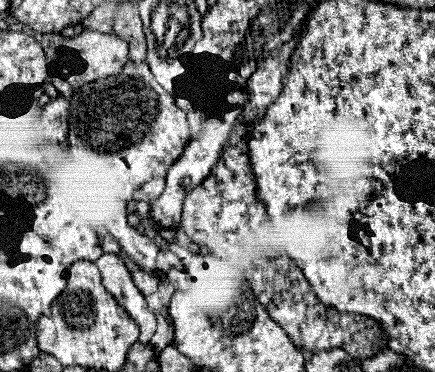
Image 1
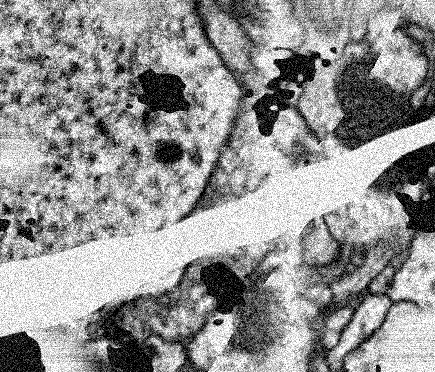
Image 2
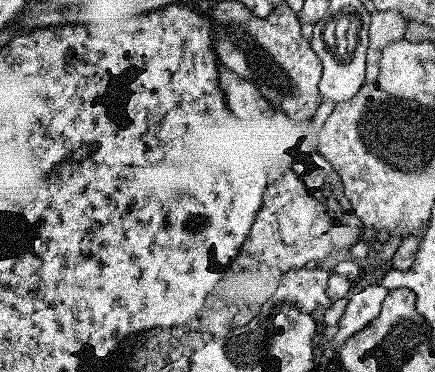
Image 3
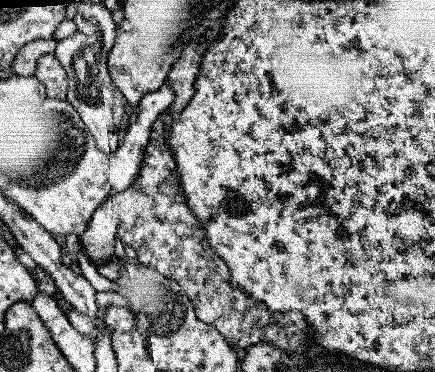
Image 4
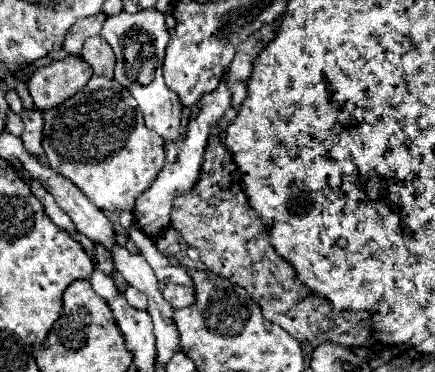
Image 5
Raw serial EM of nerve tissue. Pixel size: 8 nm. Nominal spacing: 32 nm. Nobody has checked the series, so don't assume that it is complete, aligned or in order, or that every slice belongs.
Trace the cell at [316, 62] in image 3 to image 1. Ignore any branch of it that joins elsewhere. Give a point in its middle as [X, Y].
[239, 34]

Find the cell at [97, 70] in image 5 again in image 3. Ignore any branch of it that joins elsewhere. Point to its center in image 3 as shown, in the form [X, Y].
[385, 27]

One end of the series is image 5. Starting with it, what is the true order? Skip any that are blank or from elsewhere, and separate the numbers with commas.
5, 4, 1, 2, 3

